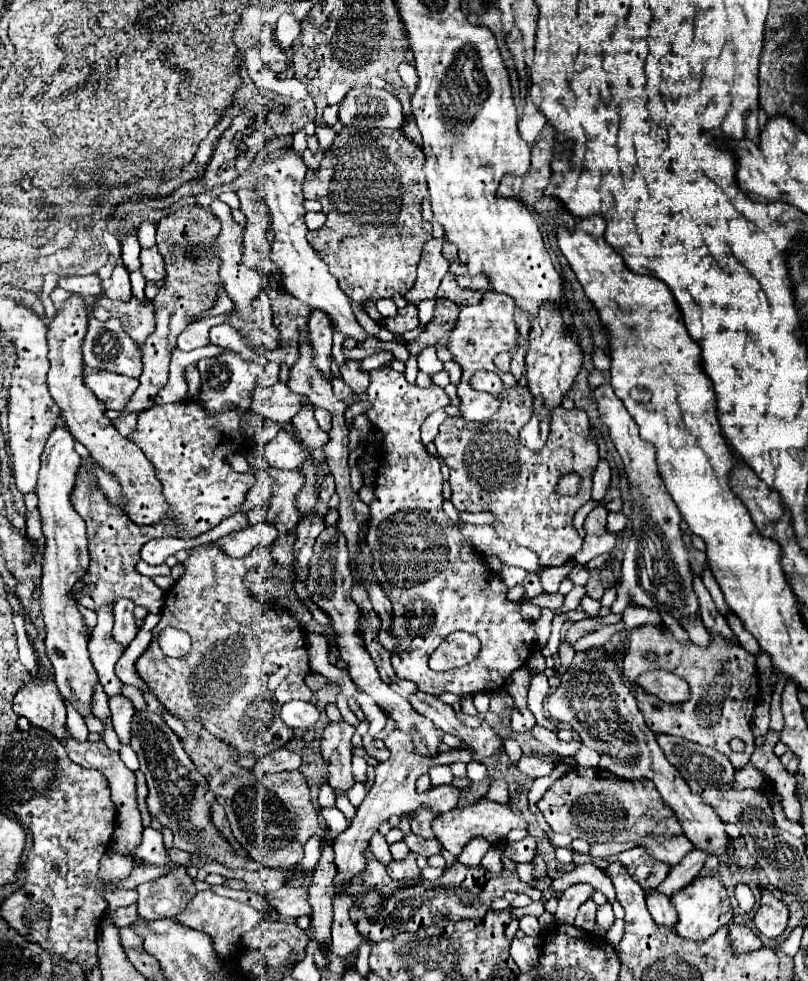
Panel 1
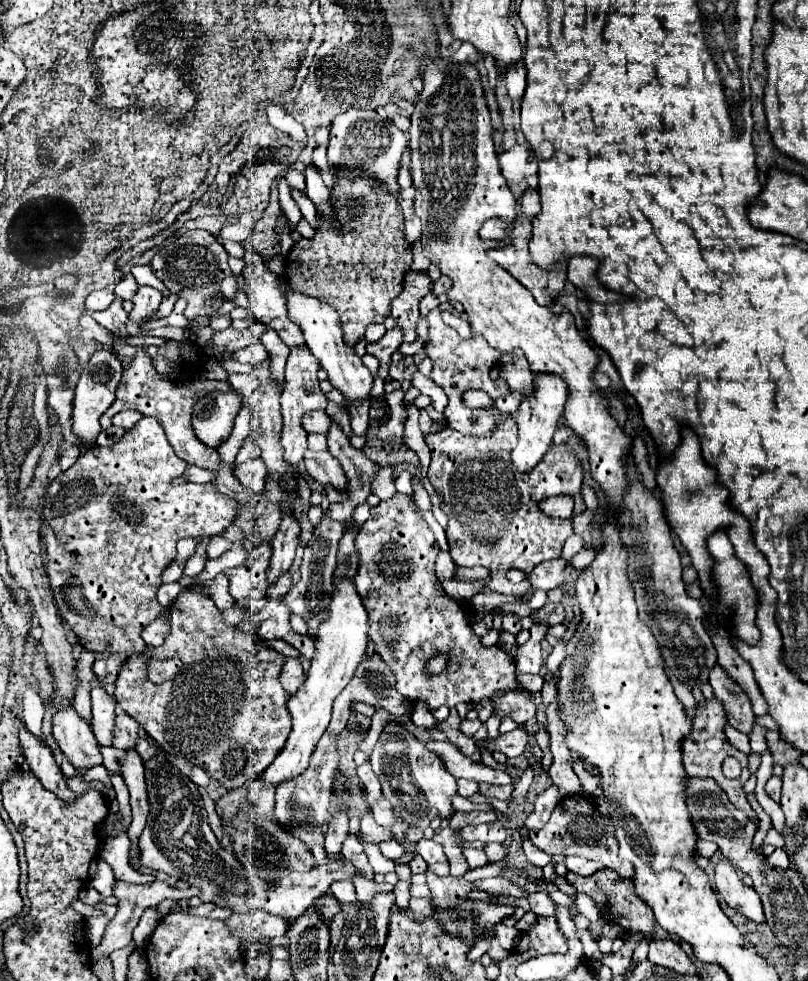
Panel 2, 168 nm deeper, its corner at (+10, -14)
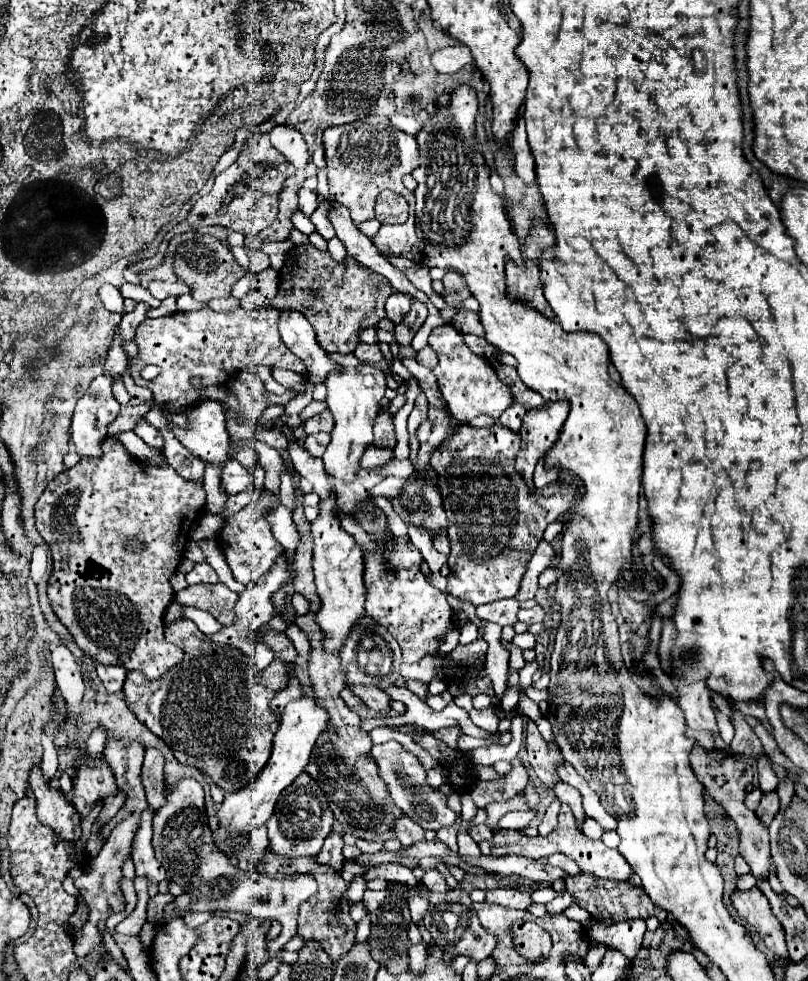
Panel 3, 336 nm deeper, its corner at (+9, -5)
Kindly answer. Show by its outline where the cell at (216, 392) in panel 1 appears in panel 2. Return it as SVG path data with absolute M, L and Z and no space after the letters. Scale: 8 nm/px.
M234 388L200 396L194 404L192 414L192 426L198 440L202 440L210 448L218 448L222 442L226 442L240 408L242 394Z

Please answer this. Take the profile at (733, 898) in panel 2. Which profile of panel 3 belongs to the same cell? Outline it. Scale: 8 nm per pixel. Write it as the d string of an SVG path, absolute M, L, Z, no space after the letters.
M755 887L751 891L735 891L731 903L741 921L751 925L759 937L763 939L765 947L771 949L777 957L787 959L787 945L785 945L785 931L779 919L771 913L769 901L765 895Z

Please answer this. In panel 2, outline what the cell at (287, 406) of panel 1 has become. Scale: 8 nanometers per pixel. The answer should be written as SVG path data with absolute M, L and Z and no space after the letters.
M316 410L316 412L306 412L302 416L302 426L306 432L320 432L320 434L326 434L328 432L328 426L330 426L330 418L326 412L322 410Z

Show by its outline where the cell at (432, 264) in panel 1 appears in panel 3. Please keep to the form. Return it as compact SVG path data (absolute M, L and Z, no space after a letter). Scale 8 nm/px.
M393 293L385 303L385 317L391 319L393 323L401 323L403 315L411 309L411 303L413 303L413 299L409 295Z

